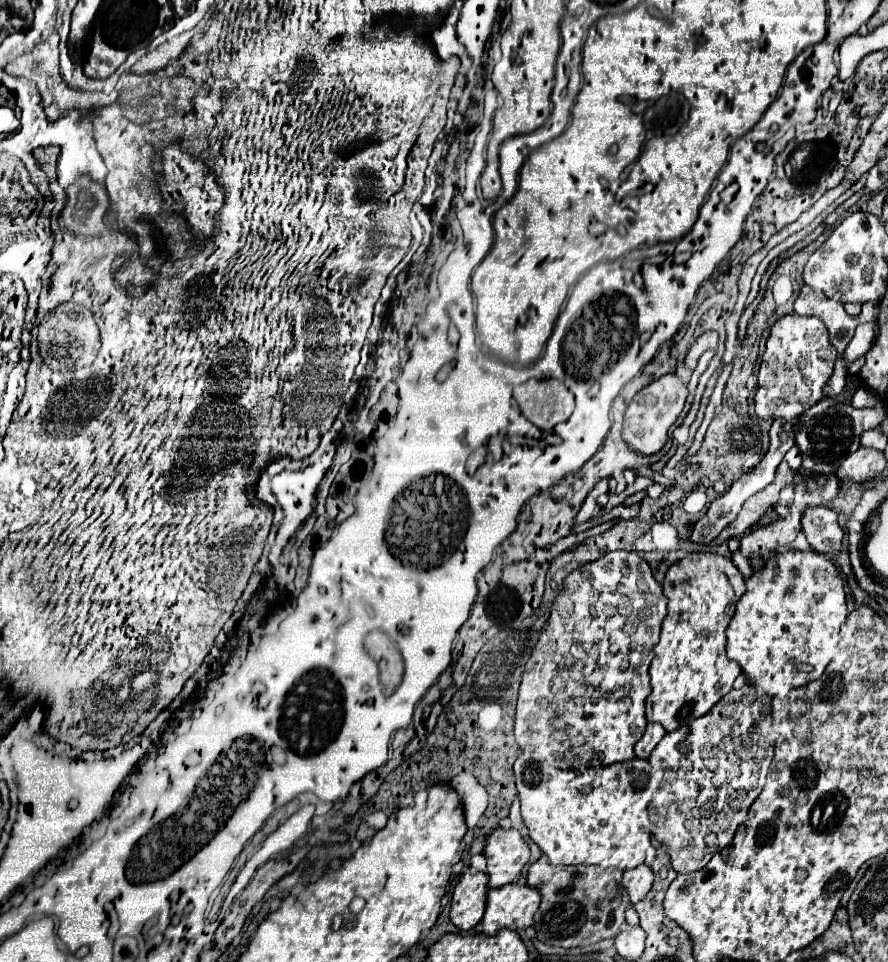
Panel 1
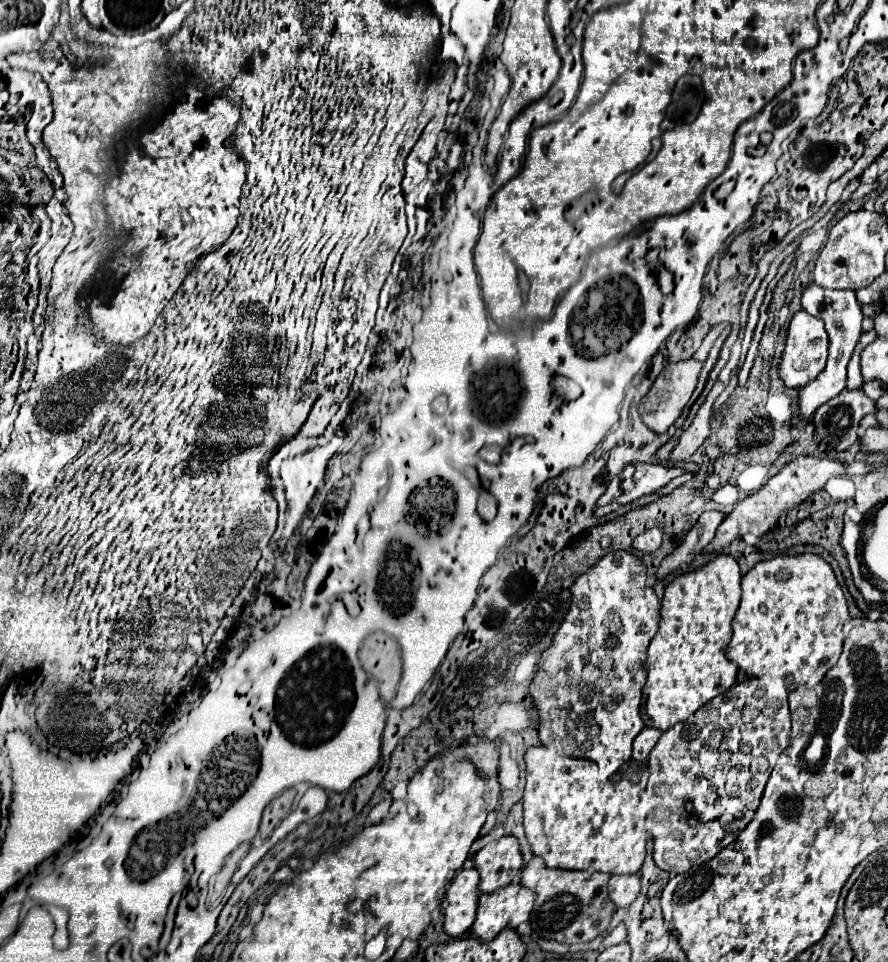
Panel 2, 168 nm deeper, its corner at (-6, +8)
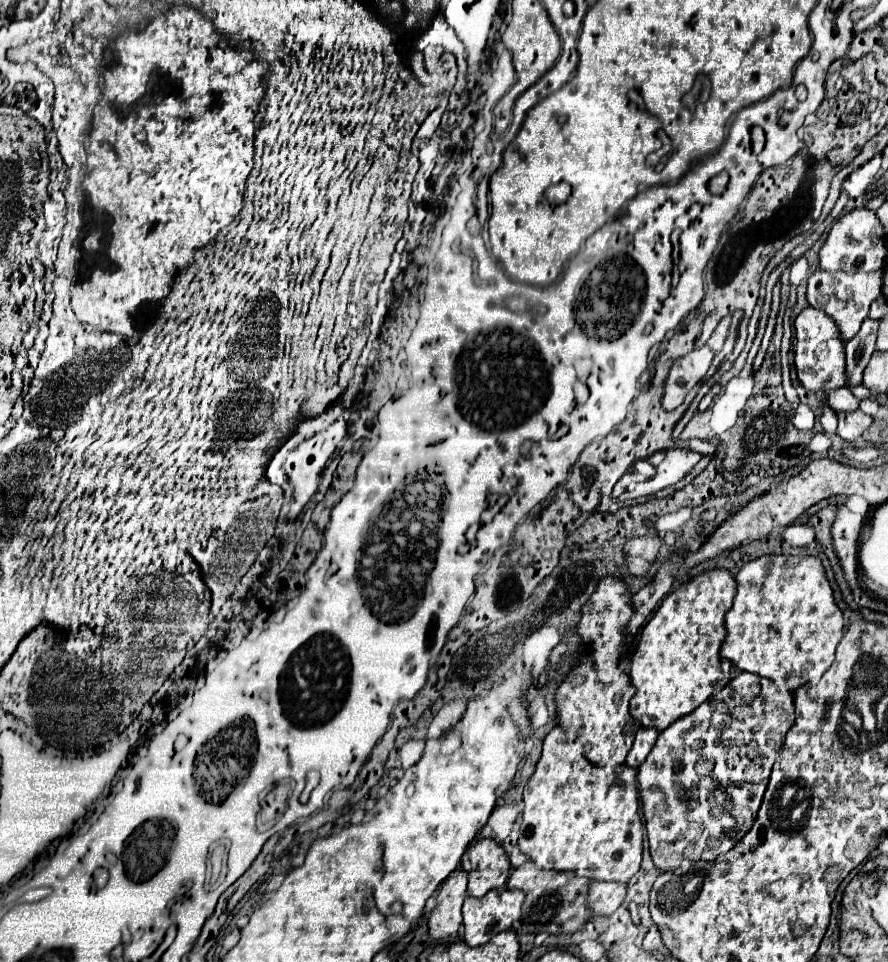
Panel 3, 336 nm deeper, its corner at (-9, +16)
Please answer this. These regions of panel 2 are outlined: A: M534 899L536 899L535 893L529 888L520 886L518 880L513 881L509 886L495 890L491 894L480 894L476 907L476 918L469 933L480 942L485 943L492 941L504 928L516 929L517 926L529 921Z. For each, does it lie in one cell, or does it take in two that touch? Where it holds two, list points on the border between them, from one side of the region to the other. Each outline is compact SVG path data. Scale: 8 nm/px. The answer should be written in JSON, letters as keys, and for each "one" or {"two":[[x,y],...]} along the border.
{"A":"one"}

